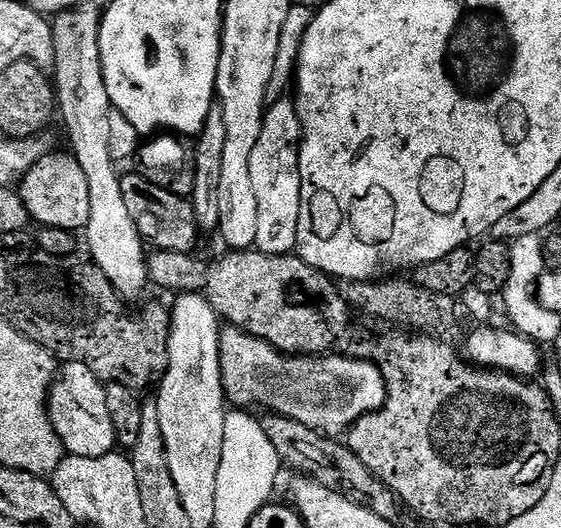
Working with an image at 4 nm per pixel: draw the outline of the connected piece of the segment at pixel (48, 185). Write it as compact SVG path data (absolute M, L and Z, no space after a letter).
M53 150L29 174L25 174L17 185L23 200L23 211L44 228L86 229L89 222L89 182L85 182L85 170L70 151Z

